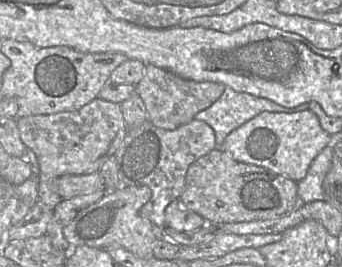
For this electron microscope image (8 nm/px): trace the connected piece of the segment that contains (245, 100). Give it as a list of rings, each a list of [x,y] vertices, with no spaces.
[[[226,87],[221,97],[199,112],[195,119],[207,123],[214,130],[216,145],[221,147],[232,131],[262,112],[294,113],[308,109],[307,104],[286,108],[268,99]]]

